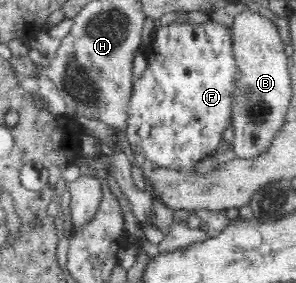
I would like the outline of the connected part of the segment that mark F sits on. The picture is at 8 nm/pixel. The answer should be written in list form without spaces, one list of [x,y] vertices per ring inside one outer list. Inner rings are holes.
[[[188,18],[184,22],[175,20],[170,25],[158,25],[155,27],[156,35],[154,35],[154,41],[152,41],[147,50],[145,50],[145,56],[147,59],[146,69],[140,77],[133,80],[132,91],[129,95],[129,102],[127,107],[127,118],[125,119],[125,126],[123,127],[123,137],[127,139],[134,152],[141,153],[145,156],[145,159],[156,164],[158,167],[166,168],[169,170],[184,170],[193,171],[196,167],[196,163],[200,159],[206,159],[206,157],[212,157],[216,155],[216,151],[220,151],[222,147],[222,141],[224,141],[224,131],[232,127],[232,103],[234,103],[234,89],[236,89],[236,83],[238,83],[238,77],[240,77],[240,70],[238,70],[238,62],[234,59],[234,40],[232,40],[232,27],[224,25],[222,21],[214,21],[209,18],[204,23],[196,23],[196,21],[190,21]]]

